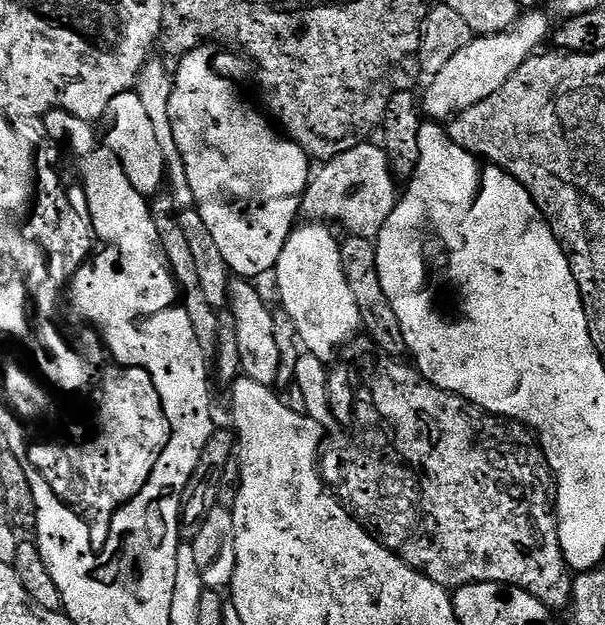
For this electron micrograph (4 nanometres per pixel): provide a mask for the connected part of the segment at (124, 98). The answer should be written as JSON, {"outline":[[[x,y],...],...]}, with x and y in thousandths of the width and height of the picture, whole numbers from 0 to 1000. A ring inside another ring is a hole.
{"outline":[[[221,147],[188,154],[172,174],[169,187],[170,232],[179,235],[192,251],[192,261],[202,269],[208,288],[215,288],[220,304],[240,314],[260,312],[263,301],[273,293],[271,246],[255,218],[255,202],[241,186],[241,173],[235,173],[235,160]]]}

